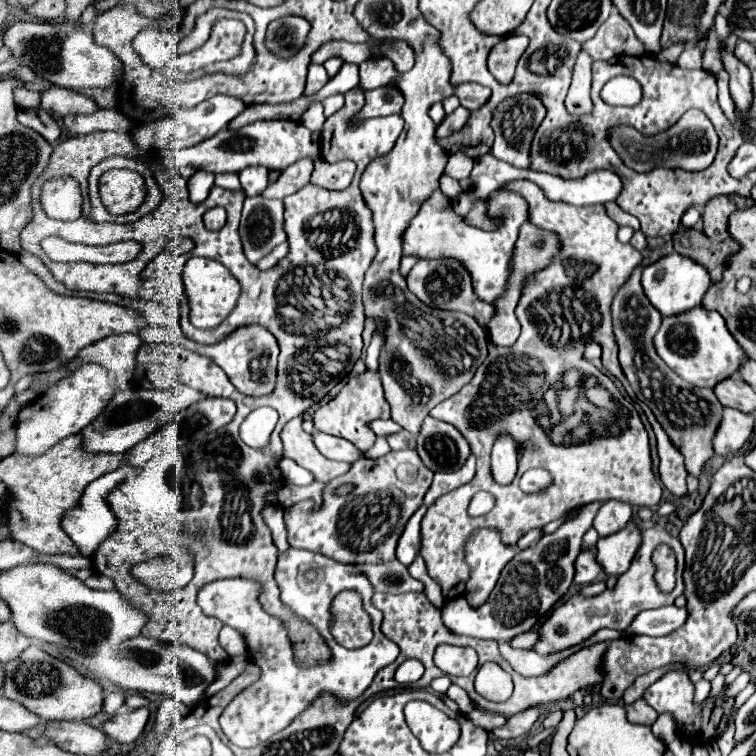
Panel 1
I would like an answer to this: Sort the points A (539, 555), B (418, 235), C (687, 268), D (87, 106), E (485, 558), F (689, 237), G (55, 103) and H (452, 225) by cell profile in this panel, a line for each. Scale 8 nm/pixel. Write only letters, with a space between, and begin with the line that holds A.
A
B H
C
D G
E
F

